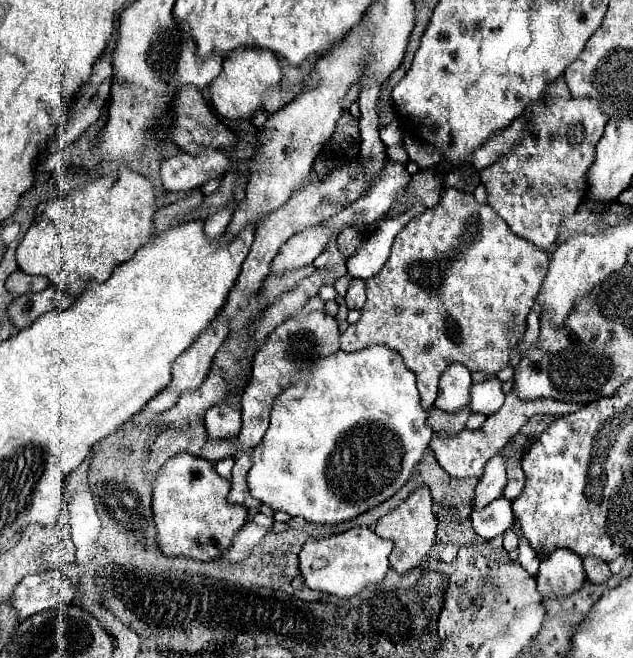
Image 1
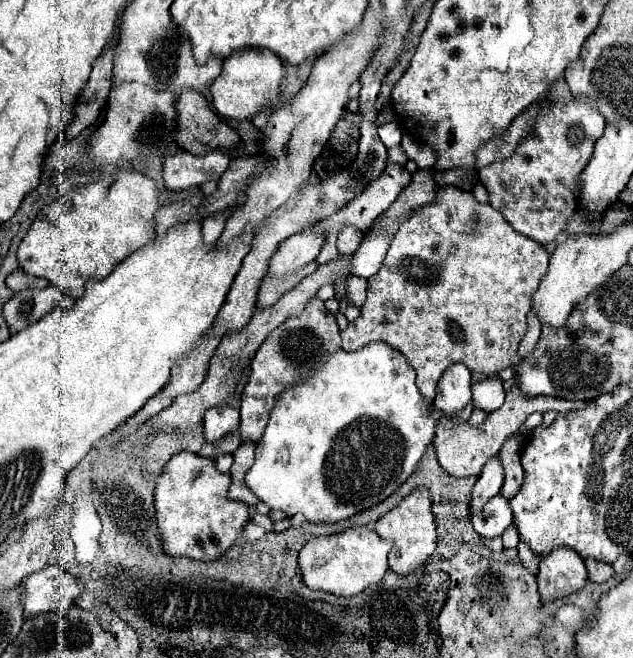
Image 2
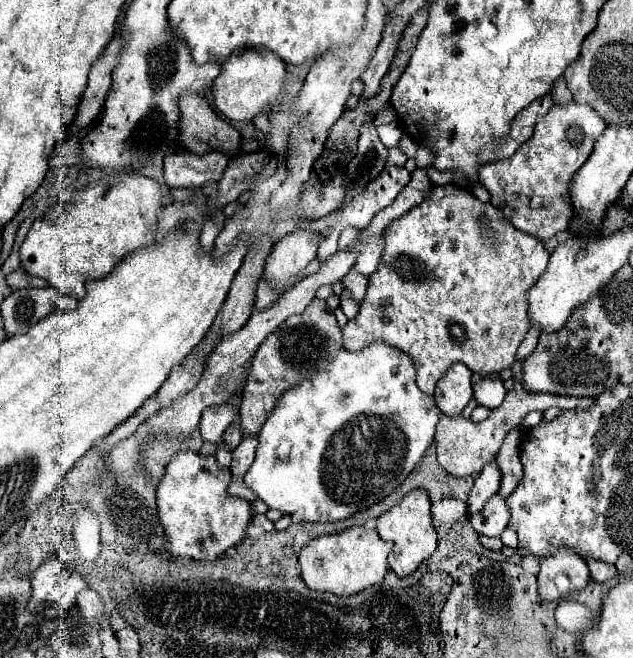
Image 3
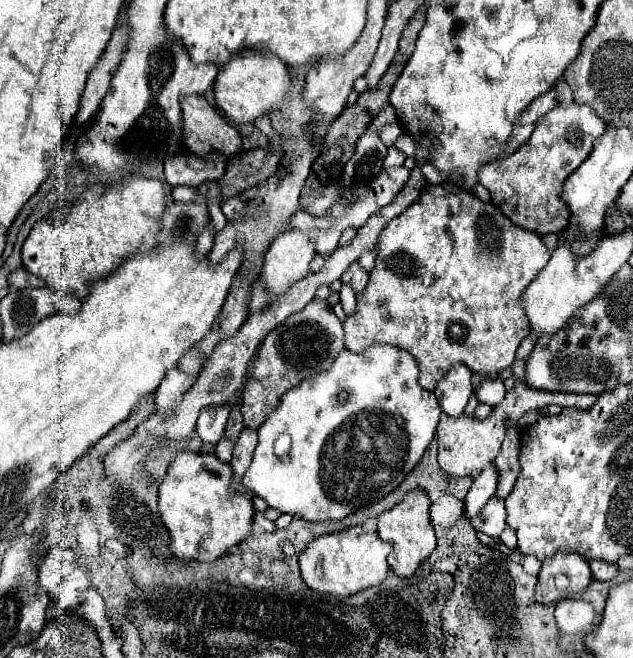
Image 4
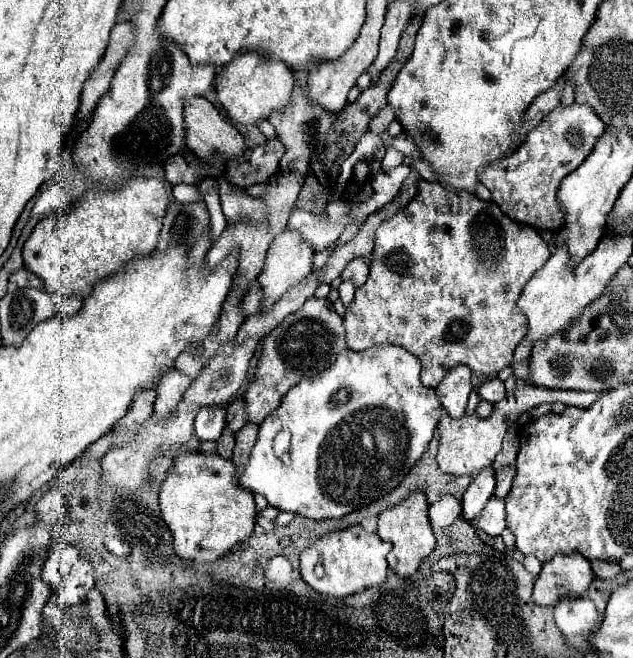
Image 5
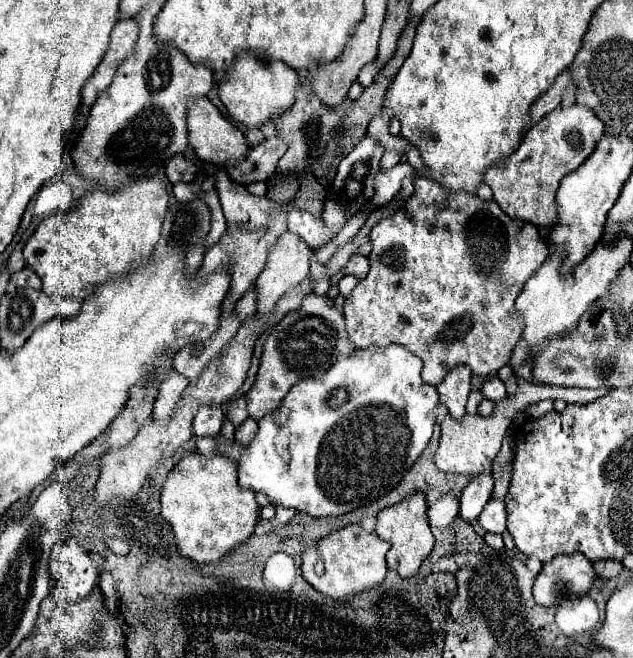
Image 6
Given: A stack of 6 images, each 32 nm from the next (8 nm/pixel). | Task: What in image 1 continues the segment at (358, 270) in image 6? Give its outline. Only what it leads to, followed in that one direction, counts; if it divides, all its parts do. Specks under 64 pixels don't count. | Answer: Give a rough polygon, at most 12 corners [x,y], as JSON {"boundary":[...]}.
{"boundary":[[352,280],[344,300],[348,310],[364,306],[364,280]]}

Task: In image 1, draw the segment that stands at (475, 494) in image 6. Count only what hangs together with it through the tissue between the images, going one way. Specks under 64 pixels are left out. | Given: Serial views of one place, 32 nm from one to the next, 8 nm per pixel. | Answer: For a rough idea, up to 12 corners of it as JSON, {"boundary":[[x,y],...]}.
{"boundary":[[500,452],[488,460],[476,486],[474,508],[504,496],[508,476]]}

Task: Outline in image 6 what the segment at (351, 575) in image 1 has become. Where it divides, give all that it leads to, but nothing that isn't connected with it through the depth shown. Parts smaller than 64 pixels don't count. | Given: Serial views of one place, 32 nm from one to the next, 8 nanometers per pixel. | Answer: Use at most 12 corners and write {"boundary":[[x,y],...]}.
{"boundary":[[352,524],[302,552],[302,576],[342,600],[384,582],[388,542]]}

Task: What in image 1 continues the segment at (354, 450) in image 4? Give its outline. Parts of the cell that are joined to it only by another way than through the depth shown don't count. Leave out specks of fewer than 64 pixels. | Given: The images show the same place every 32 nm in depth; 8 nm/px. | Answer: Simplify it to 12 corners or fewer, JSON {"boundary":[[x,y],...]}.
{"boundary":[[372,346],[276,396],[248,488],[334,526],[406,484],[434,432]]}

